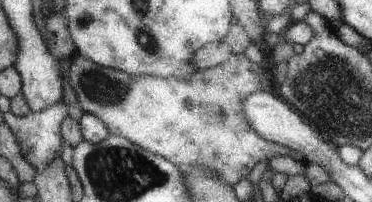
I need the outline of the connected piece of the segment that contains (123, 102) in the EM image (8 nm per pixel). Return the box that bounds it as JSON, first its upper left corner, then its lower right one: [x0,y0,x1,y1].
[65,53,303,186]

